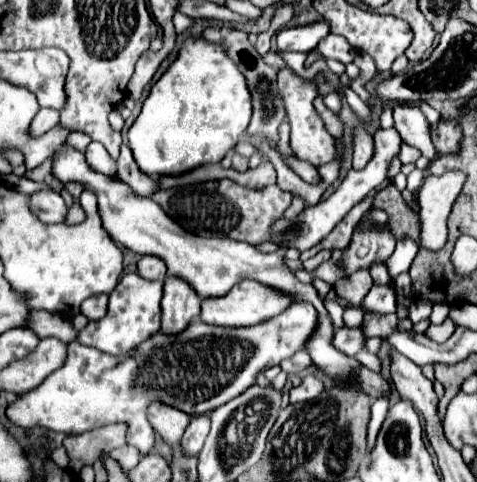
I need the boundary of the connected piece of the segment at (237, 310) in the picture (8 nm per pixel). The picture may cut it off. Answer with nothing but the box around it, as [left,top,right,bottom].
[200,279,294,327]

